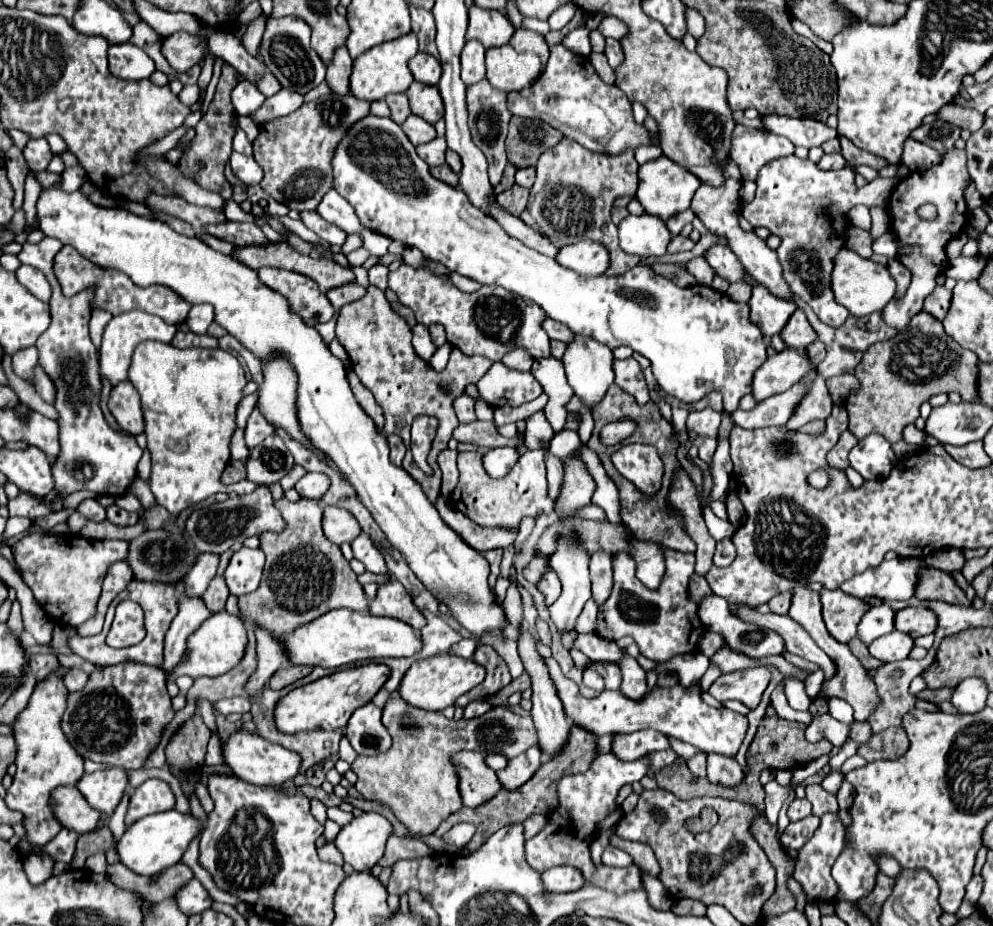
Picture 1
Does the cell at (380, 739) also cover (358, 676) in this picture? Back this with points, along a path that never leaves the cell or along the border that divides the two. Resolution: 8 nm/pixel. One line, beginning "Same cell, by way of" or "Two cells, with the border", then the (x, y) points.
Two cells, with the border (344, 732), (348, 720), (350, 720), (352, 714), (360, 706), (364, 706), (364, 704), (367, 704), (368, 702), (372, 701)

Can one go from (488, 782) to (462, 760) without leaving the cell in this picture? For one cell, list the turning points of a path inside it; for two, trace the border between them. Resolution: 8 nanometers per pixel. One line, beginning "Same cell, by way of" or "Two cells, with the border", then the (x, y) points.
Same cell, by way of (488, 779)

